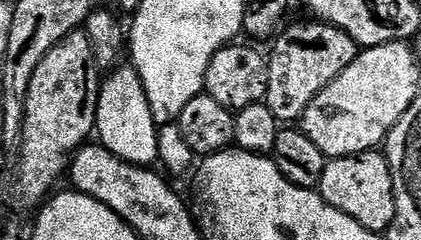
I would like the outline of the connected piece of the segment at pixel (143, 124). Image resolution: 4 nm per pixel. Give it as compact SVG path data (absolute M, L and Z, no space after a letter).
M131 65L117 66L109 75L112 76L109 79L107 76L100 84L96 110L94 135L95 138L100 138L97 139L99 146L105 147L122 161L136 164L137 167L155 164L158 155L158 125L152 116L142 77Z

